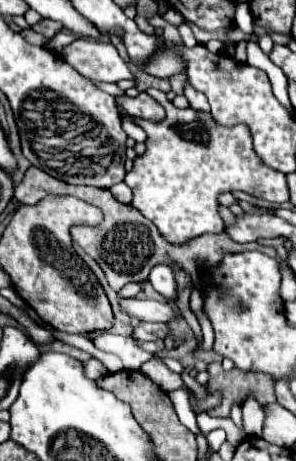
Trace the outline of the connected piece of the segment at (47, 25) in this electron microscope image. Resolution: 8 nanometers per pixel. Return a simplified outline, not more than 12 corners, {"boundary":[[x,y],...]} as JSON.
{"boundary":[[43,19],[34,31],[51,38],[64,27],[60,22]]}

